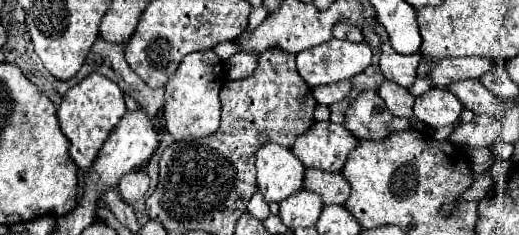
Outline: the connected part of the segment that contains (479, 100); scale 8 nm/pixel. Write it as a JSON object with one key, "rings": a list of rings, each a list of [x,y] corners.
{"rings":[[[469,79],[469,81],[453,81],[453,85],[449,85],[449,89],[467,109],[471,109],[475,115],[487,113],[487,115],[495,115],[497,121],[501,121],[503,111],[501,111],[501,103],[497,101],[497,97],[485,89],[481,85],[479,79]]]}

